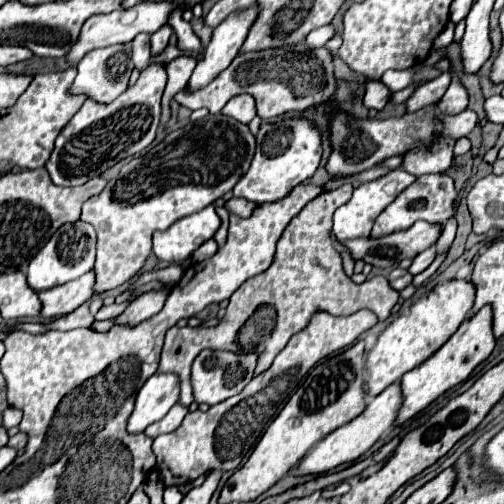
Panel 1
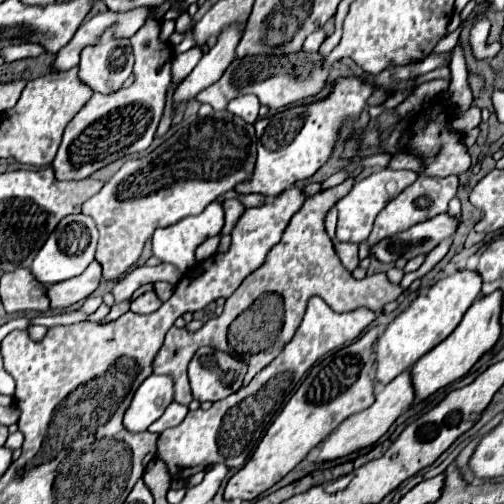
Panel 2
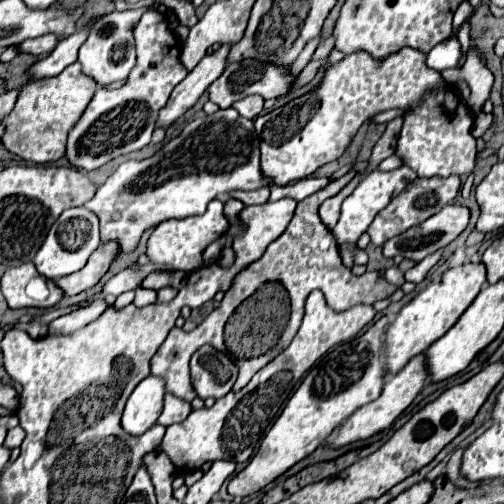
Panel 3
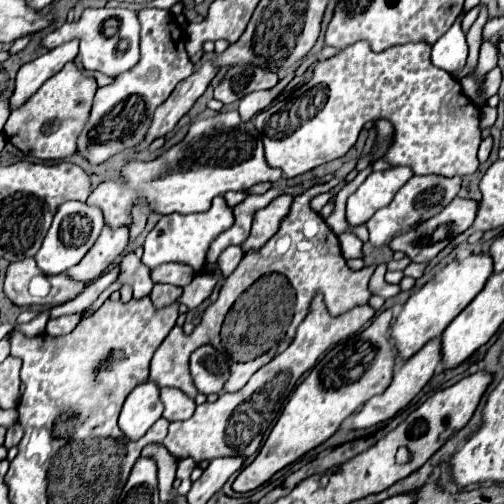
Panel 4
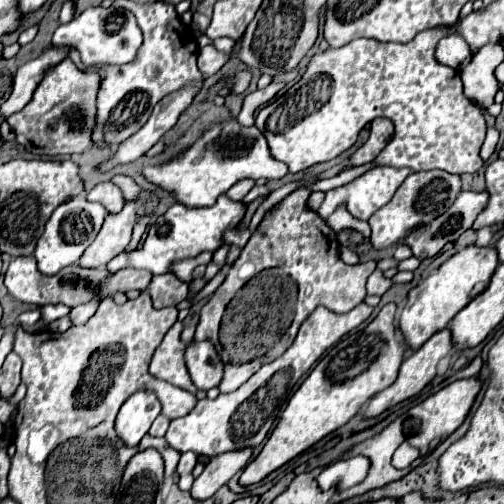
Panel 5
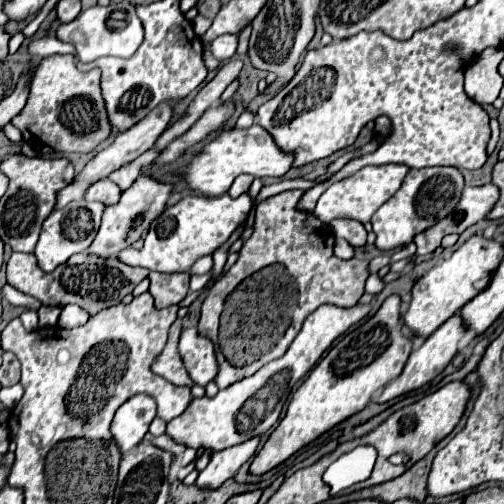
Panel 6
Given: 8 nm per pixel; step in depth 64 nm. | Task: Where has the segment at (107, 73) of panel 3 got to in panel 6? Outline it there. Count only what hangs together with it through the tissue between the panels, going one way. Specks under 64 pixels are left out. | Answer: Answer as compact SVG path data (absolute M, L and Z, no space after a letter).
M110 2L108 6L92 6L84 12L80 12L78 18L74 18L68 24L62 24L60 30L56 32L56 36L64 42L74 44L76 56L80 62L92 62L102 56L120 56L120 58L132 56L144 40L144 28L136 14L134 4Z

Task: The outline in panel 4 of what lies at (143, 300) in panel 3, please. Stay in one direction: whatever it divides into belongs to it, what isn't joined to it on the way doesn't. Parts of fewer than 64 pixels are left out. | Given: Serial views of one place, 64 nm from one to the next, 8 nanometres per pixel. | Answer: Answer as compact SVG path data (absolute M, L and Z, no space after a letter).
M129 252L123 257L118 280L122 284L130 284L134 288L134 296L136 298L148 296L150 290L152 290L150 270L142 266L140 259L134 252Z

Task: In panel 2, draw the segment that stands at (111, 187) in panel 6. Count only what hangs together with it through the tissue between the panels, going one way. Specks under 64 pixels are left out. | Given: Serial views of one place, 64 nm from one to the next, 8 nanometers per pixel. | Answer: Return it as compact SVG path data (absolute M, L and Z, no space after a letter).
M228 110L196 118L188 126L182 126L146 158L124 162L104 188L82 206L82 212L92 216L100 230L96 258L104 268L102 278L116 280L126 274L140 258L144 242L156 228L200 214L218 196L248 180L254 168L254 126Z

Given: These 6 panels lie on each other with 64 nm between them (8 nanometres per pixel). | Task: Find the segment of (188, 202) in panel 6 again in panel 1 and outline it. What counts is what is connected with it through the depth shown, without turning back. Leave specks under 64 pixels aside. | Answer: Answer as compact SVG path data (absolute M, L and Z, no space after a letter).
M210 204L192 216L180 218L168 230L154 232L154 254L158 260L182 264L202 242L216 234L220 224L222 220L216 214L216 208Z

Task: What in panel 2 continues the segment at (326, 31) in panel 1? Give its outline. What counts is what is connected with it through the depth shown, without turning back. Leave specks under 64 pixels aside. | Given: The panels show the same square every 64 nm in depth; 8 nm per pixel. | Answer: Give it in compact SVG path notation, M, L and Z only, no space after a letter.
M318 30L318 32L310 34L310 36L306 38L306 42L304 42L304 52L308 52L308 54L318 52L318 48L320 48L320 44L322 44L322 40L324 40L324 38L326 38L326 36L324 36L324 32L322 32L322 30Z

